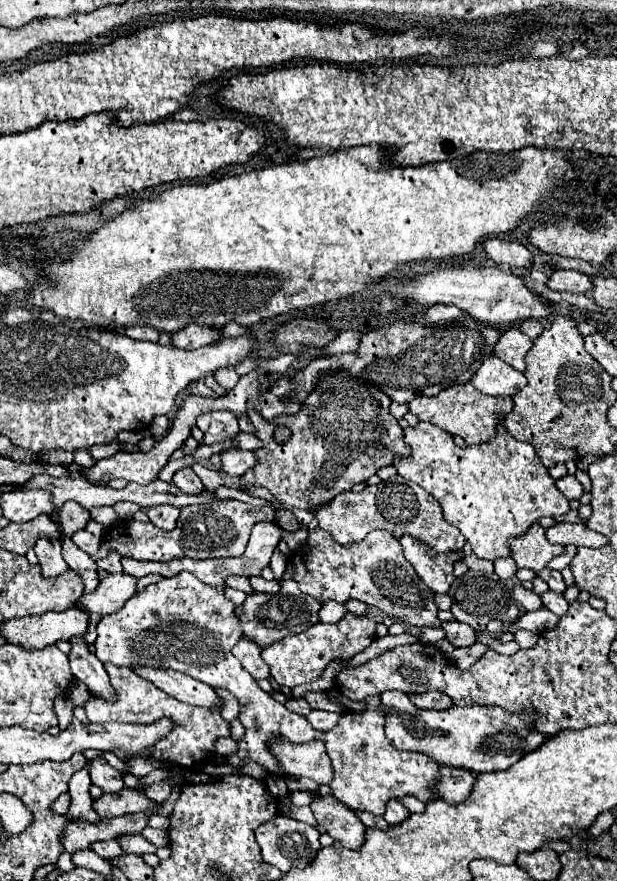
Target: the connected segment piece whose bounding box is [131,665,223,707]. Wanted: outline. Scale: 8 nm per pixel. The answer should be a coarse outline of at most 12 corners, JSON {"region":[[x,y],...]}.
{"region":[[131,667],[191,705],[223,705],[213,687],[173,669]]}

